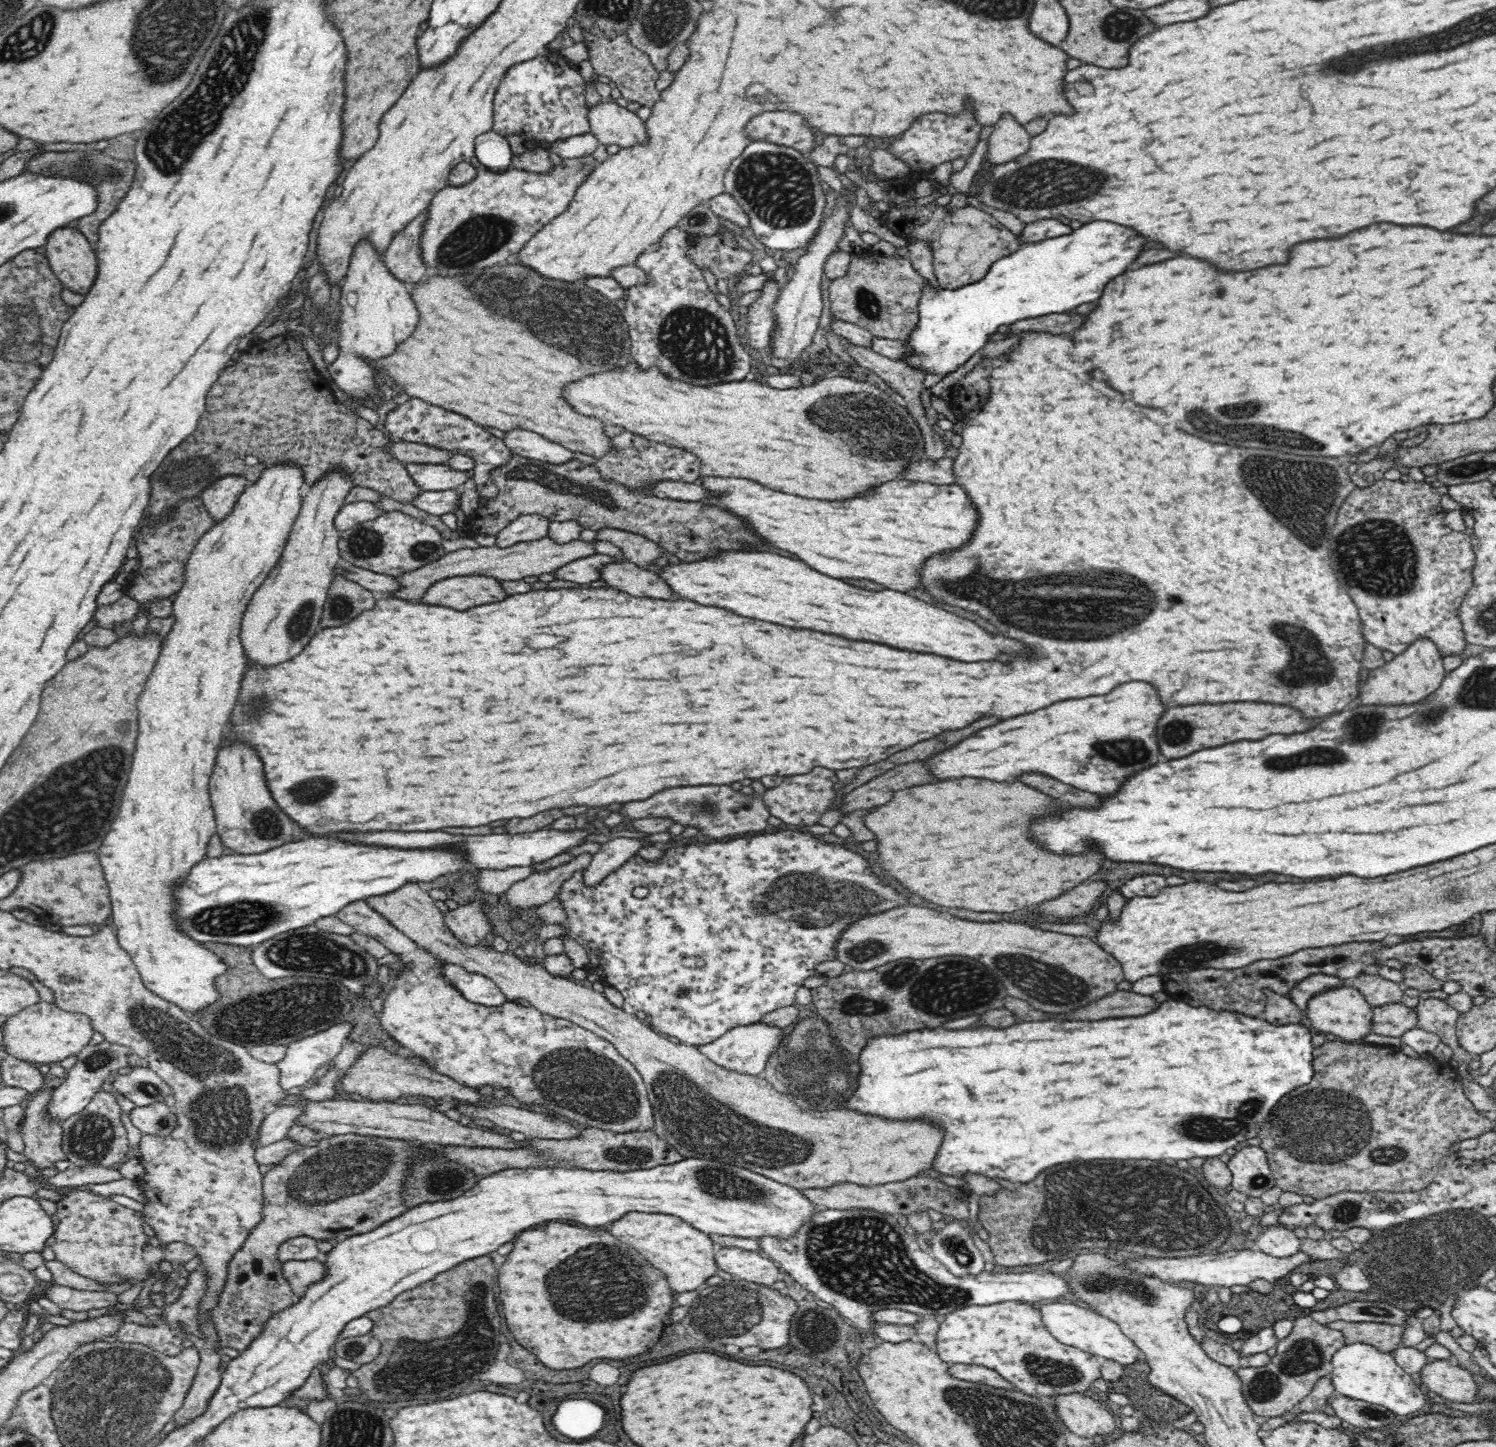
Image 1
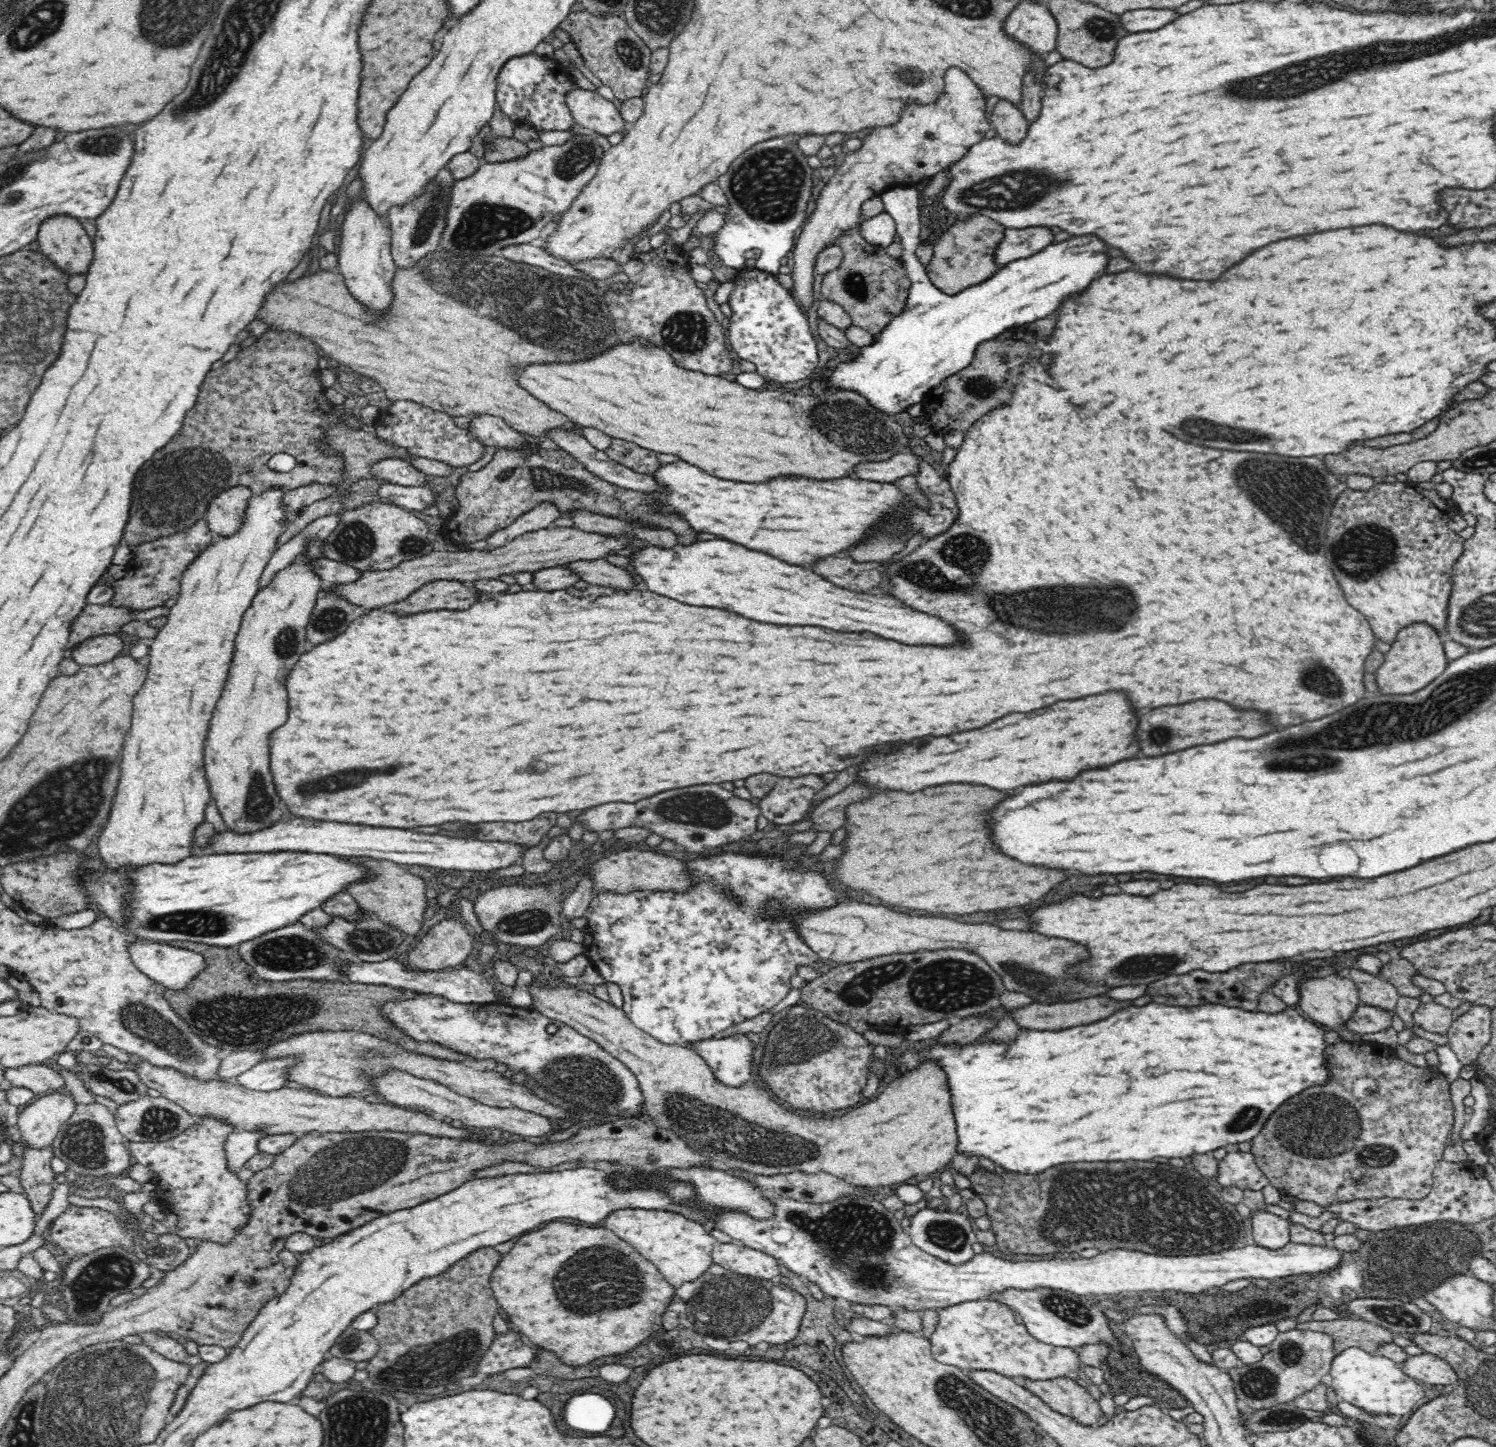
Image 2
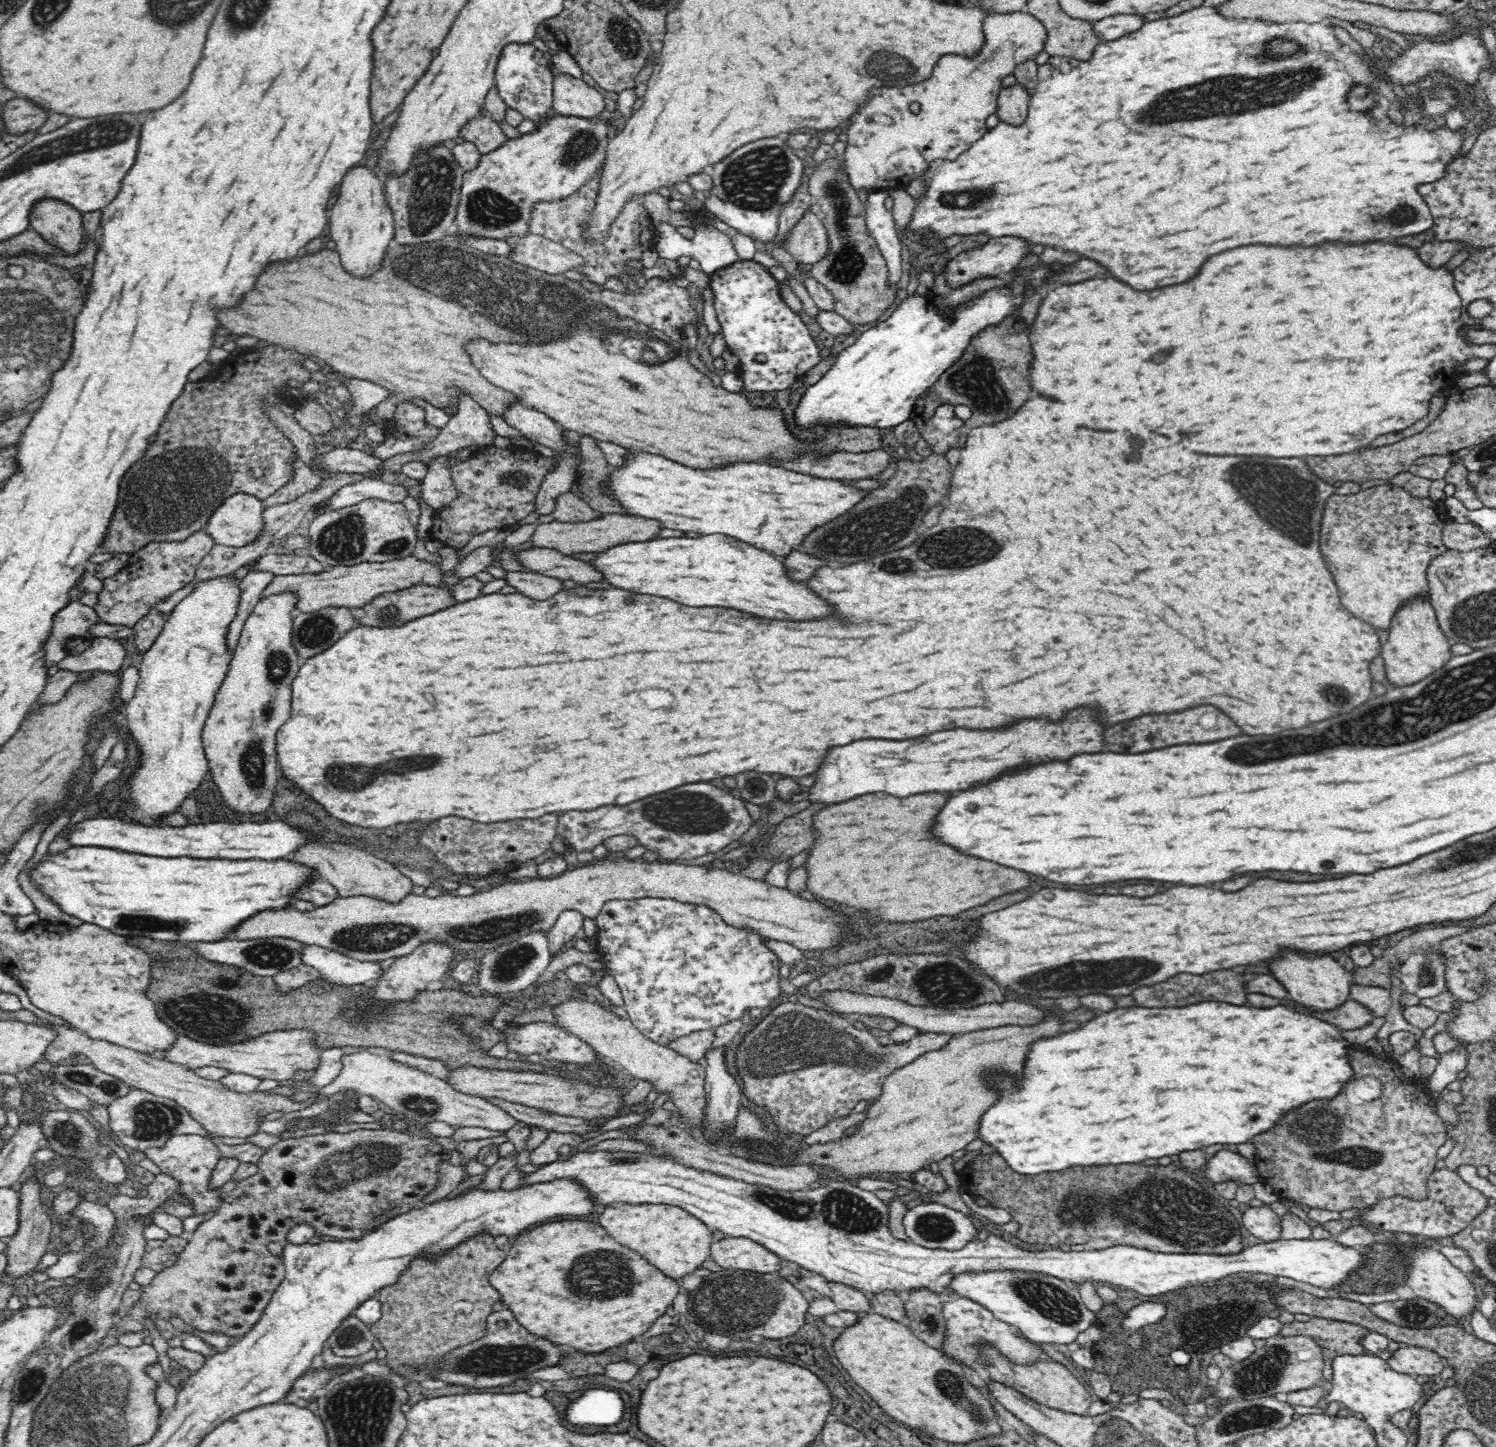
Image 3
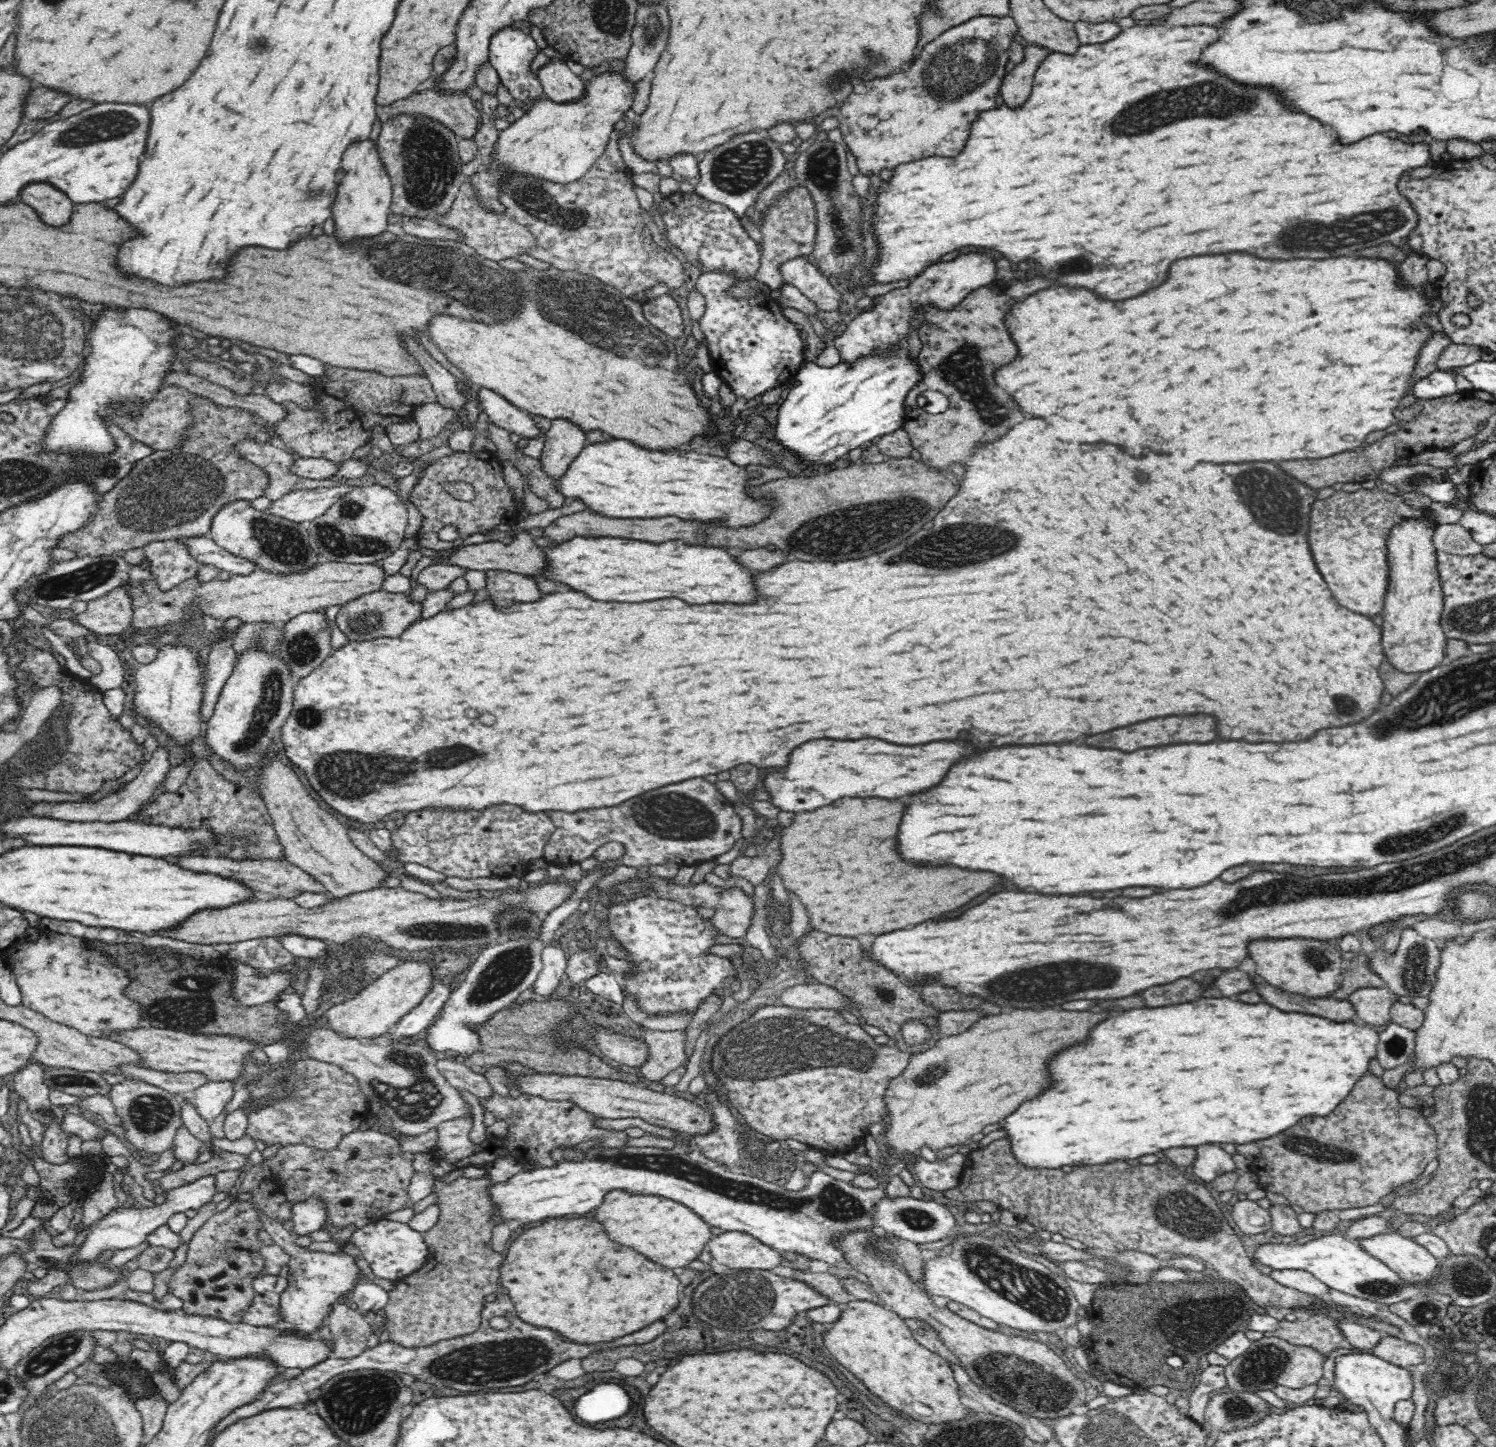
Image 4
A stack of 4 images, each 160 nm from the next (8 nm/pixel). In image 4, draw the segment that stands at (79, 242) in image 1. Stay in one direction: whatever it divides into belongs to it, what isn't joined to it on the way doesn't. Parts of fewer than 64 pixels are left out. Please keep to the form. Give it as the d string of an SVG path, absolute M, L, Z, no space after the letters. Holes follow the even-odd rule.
M30 182L21 190L20 198L24 200L24 204L32 206L40 214L42 222L50 226L62 226L70 220L72 200L52 184Z

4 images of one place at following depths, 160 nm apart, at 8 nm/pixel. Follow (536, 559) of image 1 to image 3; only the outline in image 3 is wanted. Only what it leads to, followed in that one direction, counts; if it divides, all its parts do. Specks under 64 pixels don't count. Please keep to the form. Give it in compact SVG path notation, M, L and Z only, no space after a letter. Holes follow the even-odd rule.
M601 514L598 519L582 522L562 522L554 520L541 523L536 526L531 536L532 546L538 548L550 548L570 555L576 552L602 552L616 544L628 544L628 542L646 542L655 539L662 529L663 524L659 520L646 519L628 514ZM413 555L388 562L365 562L354 566L325 566L322 572L302 572L302 574L274 574L270 584L262 590L263 598L290 591L296 597L295 614L311 613L326 607L361 608L372 598L408 588L418 583L437 585L445 582L438 563L416 559Z

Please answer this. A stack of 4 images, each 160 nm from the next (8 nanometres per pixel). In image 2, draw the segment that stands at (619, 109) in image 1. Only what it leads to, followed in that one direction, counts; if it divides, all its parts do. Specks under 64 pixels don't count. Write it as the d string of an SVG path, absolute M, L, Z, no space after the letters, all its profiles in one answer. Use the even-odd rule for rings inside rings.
M575 87L564 94L564 100L579 129L608 137L614 132L629 128L624 125L624 120L612 101L602 97L596 90Z

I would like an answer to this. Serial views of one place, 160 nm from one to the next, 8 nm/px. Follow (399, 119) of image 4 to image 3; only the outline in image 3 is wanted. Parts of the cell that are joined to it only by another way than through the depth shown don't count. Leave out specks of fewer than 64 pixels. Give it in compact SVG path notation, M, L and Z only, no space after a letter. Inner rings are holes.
M446 144L418 150L402 175L385 175L387 203L393 212L395 241L420 244L440 240L453 231L465 170L458 164Z

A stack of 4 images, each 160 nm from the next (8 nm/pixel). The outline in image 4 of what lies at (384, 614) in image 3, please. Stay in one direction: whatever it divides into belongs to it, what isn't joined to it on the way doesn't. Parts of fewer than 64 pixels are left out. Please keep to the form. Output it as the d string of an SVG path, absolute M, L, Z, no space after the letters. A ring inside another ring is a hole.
M386 591L369 592L342 605L335 616L335 624L345 635L348 643L372 640L375 638L394 638L400 636L422 612L422 604L411 602L408 593L396 594Z

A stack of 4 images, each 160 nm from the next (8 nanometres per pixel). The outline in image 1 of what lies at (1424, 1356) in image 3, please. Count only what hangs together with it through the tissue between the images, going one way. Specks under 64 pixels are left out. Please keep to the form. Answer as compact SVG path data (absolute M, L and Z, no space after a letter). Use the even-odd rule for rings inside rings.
M1433 1360L1418 1372L1432 1395L1456 1402L1476 1402L1477 1382L1472 1373L1453 1360Z

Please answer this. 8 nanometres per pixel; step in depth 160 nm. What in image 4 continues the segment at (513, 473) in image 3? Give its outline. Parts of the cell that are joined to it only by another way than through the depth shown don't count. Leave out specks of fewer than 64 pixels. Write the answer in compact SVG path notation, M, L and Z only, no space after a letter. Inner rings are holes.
M489 451L453 452L440 458L418 475L406 500L422 513L421 527L414 536L416 546L436 551L457 548L471 534L484 533L498 524L516 522L519 518L514 498L502 475L501 461L496 454ZM450 482L468 482L474 490L474 498L463 501L452 497L444 489L445 484ZM448 524L456 526L458 537L452 541L442 541L438 537L438 532Z

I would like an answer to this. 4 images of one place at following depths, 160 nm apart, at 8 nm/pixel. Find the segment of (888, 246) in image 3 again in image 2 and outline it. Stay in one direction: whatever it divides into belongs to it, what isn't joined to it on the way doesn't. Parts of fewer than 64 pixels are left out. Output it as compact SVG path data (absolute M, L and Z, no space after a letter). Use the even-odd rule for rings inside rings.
M884 211L872 218L862 219L859 232L870 244L886 249L897 236L897 226L890 213Z

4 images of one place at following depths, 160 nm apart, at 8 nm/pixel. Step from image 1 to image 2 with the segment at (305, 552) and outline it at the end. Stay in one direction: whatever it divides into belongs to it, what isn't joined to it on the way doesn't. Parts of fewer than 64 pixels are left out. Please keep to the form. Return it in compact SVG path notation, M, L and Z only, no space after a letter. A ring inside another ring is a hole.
M322 540L314 542L312 548L310 548L310 553L306 555L297 556L286 568L283 568L280 572L274 575L269 585L258 591L251 602L251 605L246 609L244 616L241 620L241 625L235 640L235 649L232 665L230 665L230 670L228 670L228 678L222 688L220 698L216 702L216 708L212 712L212 718L210 718L210 724L208 724L208 732L206 732L206 742L204 742L204 762L205 762L205 775L207 776L207 781L209 782L209 791L211 792L212 798L216 801L216 806L218 806L220 814L224 822L229 825L229 828L235 830L236 832L256 832L256 830L262 830L262 828L268 828L268 825L276 824L282 821L282 802L278 800L278 794L274 790L274 782L272 782L272 774L270 774L270 746L268 746L268 738L270 738L270 732L276 730L278 726L282 726L288 718L288 694L286 694L286 676L290 674L292 666L298 662L298 658L302 656L302 652L308 652L312 646L306 644L306 624L308 624L308 616L312 614L312 608L316 604L316 599L320 596L320 590L322 590L323 582L320 577L310 569L310 565L306 565L304 560L306 558L322 558L322 553L319 550L319 544Z

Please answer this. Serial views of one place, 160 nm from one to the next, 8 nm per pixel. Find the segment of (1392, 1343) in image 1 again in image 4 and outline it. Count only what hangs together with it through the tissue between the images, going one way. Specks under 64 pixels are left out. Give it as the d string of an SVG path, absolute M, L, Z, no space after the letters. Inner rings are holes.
M1325 1314L1310 1315L1307 1320L1279 1321L1278 1328L1272 1334L1264 1333L1264 1337L1274 1336L1295 1346L1310 1346L1322 1355L1336 1349L1351 1349L1348 1339L1342 1335L1342 1331L1338 1329L1338 1323L1336 1322L1336 1319Z

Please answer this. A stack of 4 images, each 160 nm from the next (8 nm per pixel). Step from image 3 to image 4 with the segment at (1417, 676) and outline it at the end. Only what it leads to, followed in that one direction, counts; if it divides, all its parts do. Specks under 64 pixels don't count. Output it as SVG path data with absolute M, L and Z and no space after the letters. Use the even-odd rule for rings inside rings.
M1422 510L1422 514L1420 517L1411 517L1410 519L1405 519L1401 521L1399 524L1396 524L1390 528L1390 532L1388 532L1388 536L1386 536L1386 551L1388 551L1388 588L1386 588L1386 594L1384 594L1384 606L1382 606L1382 646L1384 646L1384 654L1386 654L1386 658L1390 660L1392 666L1395 666L1400 672L1426 672L1432 670L1432 668L1436 668L1441 664L1445 663L1445 655L1444 655L1444 644L1446 644L1446 635L1443 631L1441 625L1441 614L1443 611L1444 601L1443 601L1443 590L1442 585L1440 584L1439 572L1438 572L1438 561L1436 558L1437 548L1433 543L1434 531L1437 526L1436 518L1426 510Z

